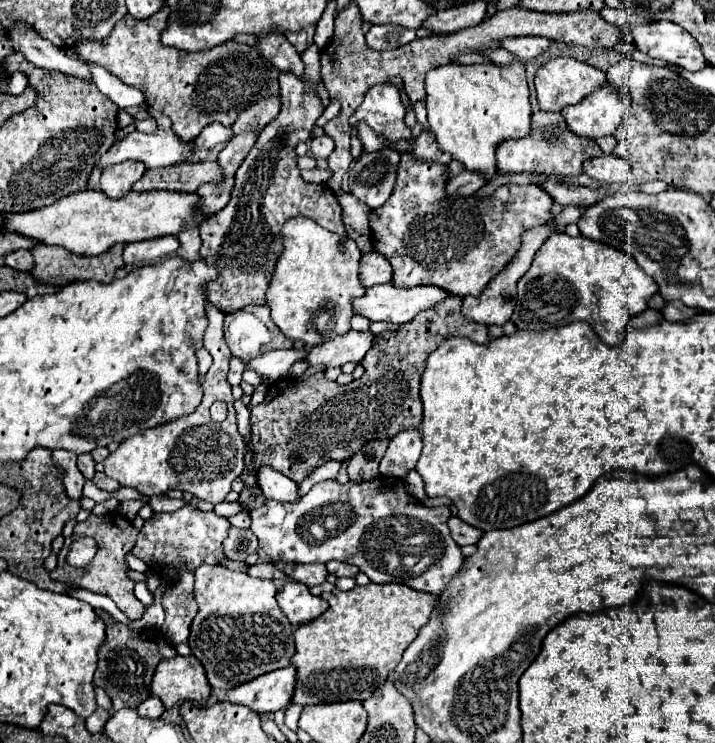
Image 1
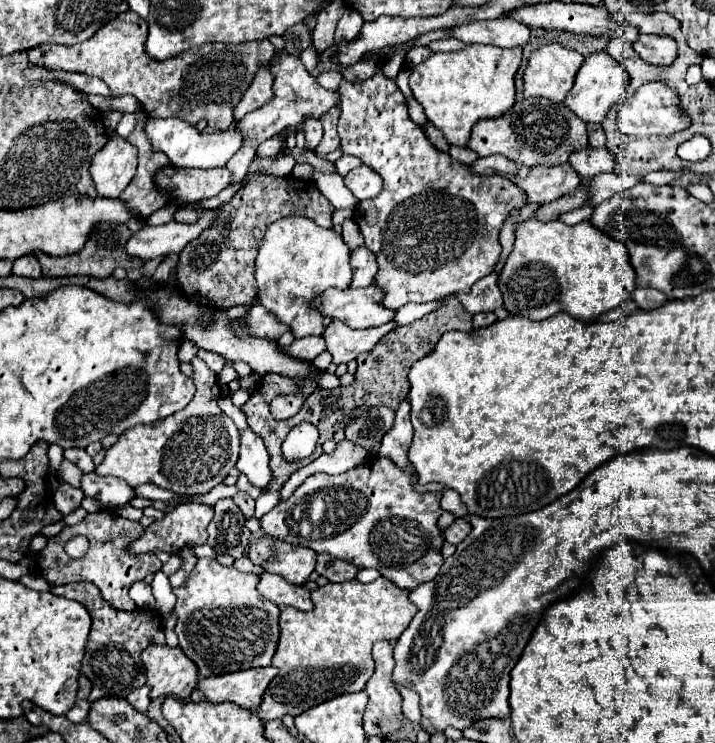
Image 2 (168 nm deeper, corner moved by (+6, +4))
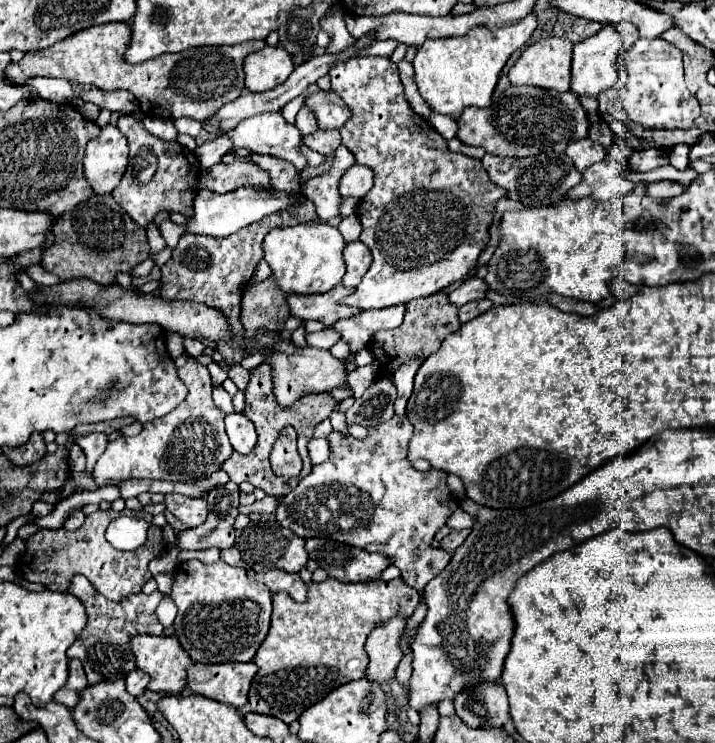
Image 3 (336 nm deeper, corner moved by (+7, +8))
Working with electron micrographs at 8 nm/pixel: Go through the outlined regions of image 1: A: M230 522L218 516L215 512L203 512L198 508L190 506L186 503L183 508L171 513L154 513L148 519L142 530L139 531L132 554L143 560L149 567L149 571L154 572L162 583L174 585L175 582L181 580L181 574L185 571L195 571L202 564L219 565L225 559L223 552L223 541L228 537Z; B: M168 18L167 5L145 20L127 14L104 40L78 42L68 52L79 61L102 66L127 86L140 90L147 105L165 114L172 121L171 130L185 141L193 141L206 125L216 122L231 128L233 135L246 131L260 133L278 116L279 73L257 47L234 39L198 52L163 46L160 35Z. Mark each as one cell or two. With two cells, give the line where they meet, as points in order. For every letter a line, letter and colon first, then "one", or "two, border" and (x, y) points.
A: one
B: two, border (279, 95), (256, 99), (238, 114), (231, 127)

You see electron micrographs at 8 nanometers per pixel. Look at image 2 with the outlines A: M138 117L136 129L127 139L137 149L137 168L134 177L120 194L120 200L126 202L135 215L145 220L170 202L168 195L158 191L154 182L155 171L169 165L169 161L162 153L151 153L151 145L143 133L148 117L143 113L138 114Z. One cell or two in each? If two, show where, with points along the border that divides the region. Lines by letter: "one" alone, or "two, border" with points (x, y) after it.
A: one

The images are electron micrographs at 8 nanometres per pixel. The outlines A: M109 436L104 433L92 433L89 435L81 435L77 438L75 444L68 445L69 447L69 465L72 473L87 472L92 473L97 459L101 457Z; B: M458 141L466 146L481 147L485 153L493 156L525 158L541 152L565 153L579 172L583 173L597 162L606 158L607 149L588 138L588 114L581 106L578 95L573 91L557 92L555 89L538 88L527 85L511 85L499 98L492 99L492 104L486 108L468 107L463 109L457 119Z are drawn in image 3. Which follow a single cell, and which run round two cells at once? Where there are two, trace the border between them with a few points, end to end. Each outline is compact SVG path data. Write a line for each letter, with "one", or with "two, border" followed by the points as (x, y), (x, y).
A: two, border (76, 442), (84, 453), (84, 470)
B: two, border (587, 137), (575, 139), (564, 149), (564, 152)

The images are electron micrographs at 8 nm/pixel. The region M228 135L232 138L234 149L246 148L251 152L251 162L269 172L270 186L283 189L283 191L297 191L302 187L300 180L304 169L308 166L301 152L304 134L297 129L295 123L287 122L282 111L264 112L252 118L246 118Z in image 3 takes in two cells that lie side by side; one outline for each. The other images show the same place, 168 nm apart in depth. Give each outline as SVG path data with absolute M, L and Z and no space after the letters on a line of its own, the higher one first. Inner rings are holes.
M282 111L264 112L264 114L256 114L252 118L246 118L228 135L232 138L234 149L246 148L251 153L273 156L291 162L300 174L303 174L304 169L308 166L307 160L301 152L301 146L304 145L304 134L297 129L295 123L287 122Z
M251 153L251 162L262 170L269 172L271 177L270 186L283 189L283 191L297 191L302 187L302 174L298 172L294 164L283 159Z

